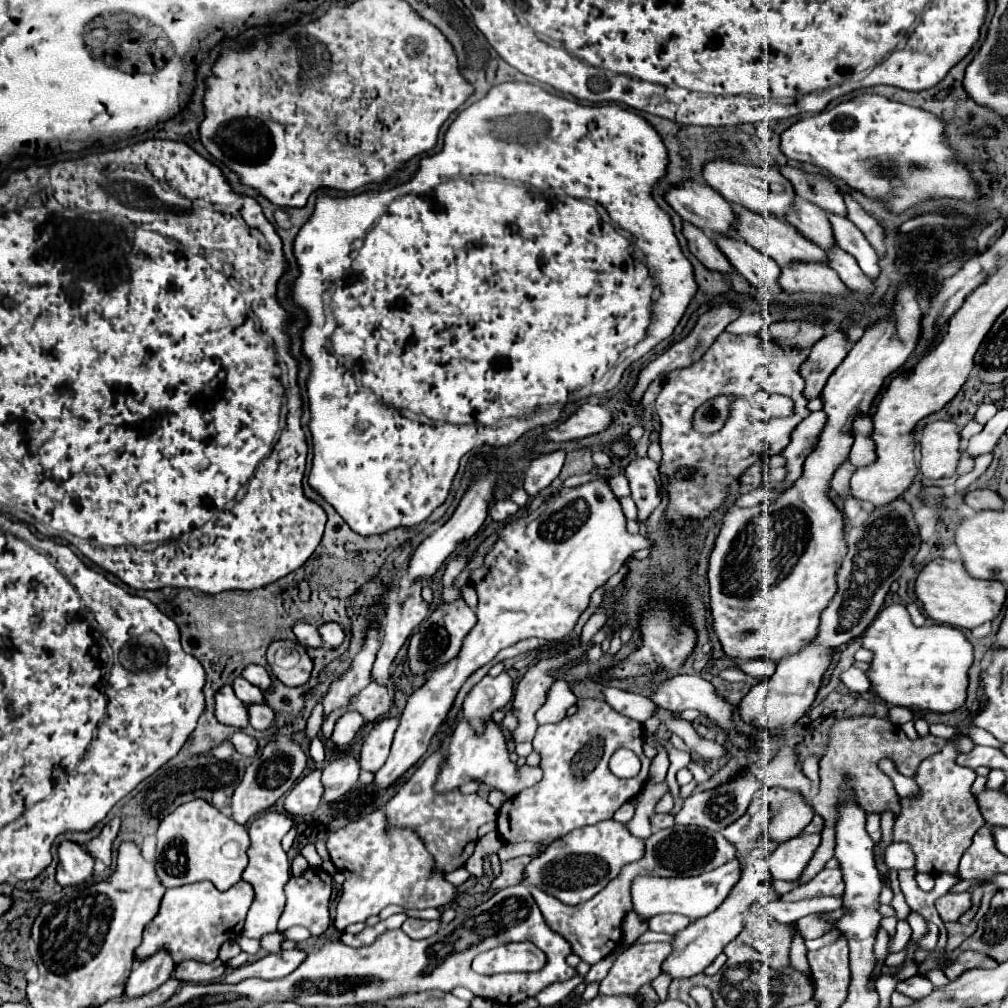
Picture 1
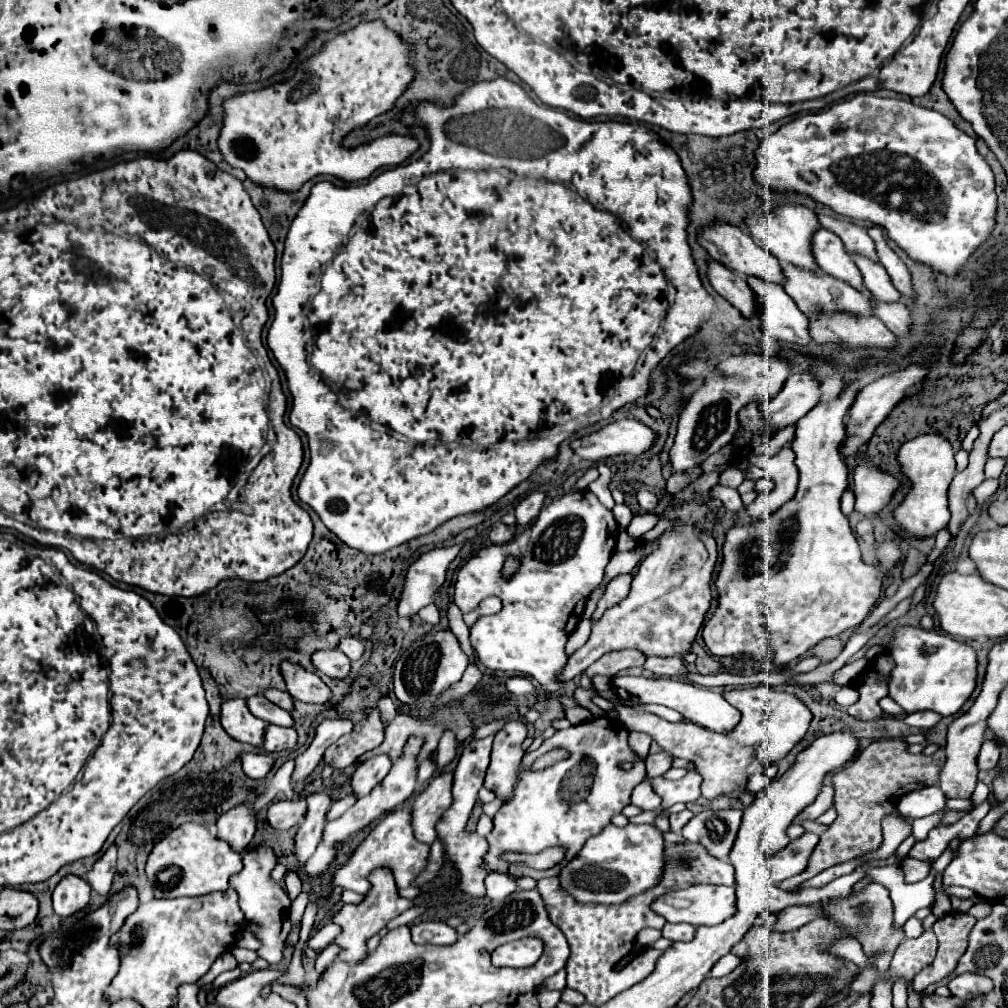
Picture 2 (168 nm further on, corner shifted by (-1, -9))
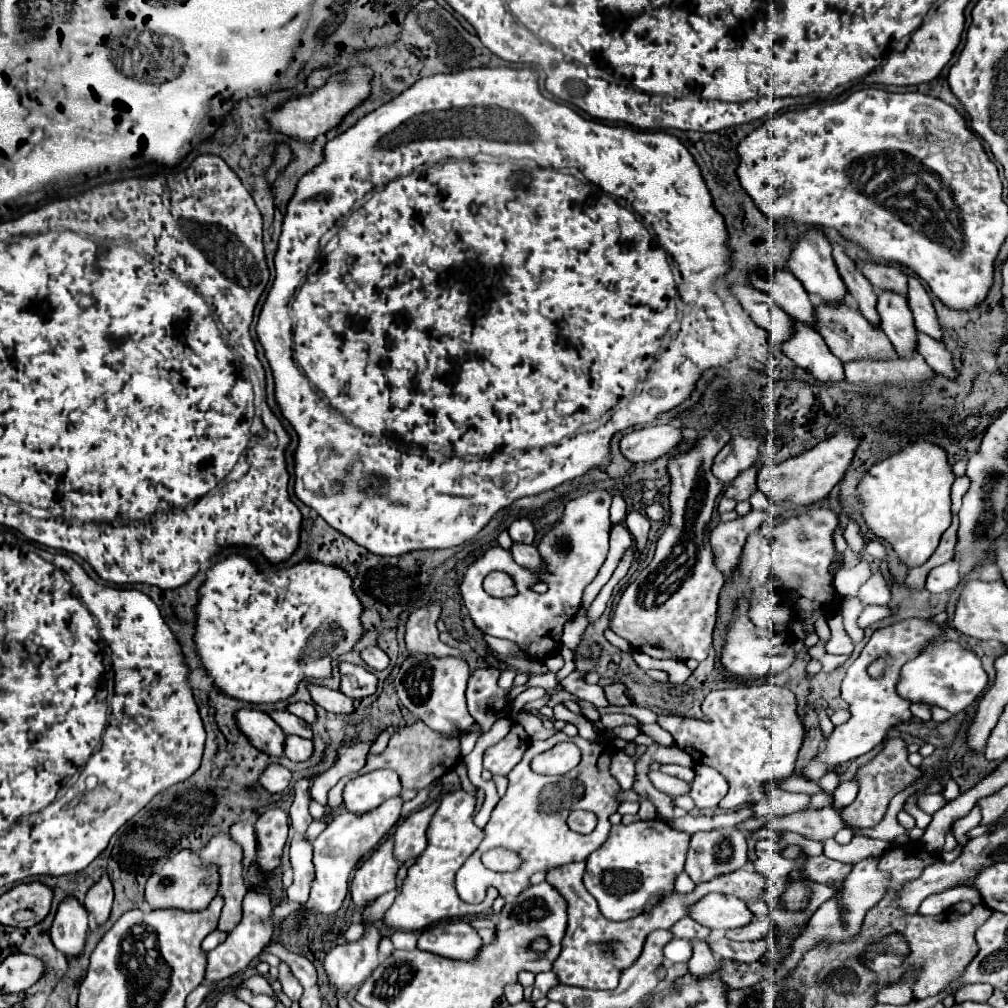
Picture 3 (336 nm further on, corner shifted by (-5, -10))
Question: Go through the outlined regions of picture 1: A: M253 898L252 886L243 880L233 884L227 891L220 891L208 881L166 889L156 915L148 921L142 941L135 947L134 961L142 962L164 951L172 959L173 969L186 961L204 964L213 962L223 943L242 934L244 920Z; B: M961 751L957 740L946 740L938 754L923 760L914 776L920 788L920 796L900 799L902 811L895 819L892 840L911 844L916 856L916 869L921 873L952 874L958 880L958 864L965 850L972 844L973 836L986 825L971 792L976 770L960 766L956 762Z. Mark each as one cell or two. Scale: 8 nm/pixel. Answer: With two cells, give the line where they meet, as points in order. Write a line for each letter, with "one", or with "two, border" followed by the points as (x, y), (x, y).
A: one
B: one

